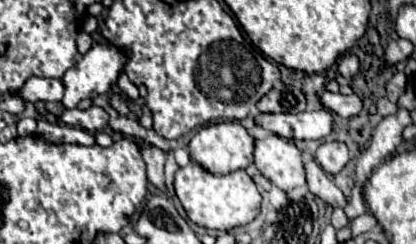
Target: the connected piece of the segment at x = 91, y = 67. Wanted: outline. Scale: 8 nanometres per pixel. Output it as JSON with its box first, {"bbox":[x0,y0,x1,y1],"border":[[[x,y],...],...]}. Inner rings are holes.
{"bbox":[62,43,126,109],"border":[[[98,43],[94,45],[82,61],[68,69],[62,77],[64,83],[64,105],[74,109],[82,99],[94,99],[104,95],[116,83],[120,71],[124,69],[126,55],[120,53],[114,45]]]}

